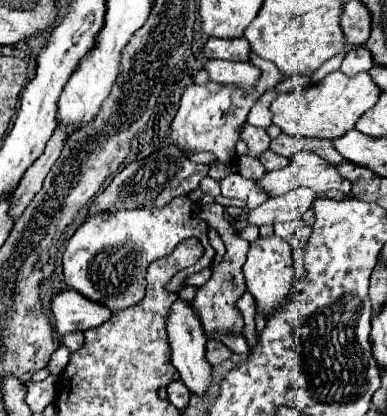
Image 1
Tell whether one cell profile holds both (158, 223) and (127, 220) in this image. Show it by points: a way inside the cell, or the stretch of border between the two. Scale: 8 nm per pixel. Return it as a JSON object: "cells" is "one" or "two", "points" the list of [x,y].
{"cells":"one","points":[[142,220]]}

